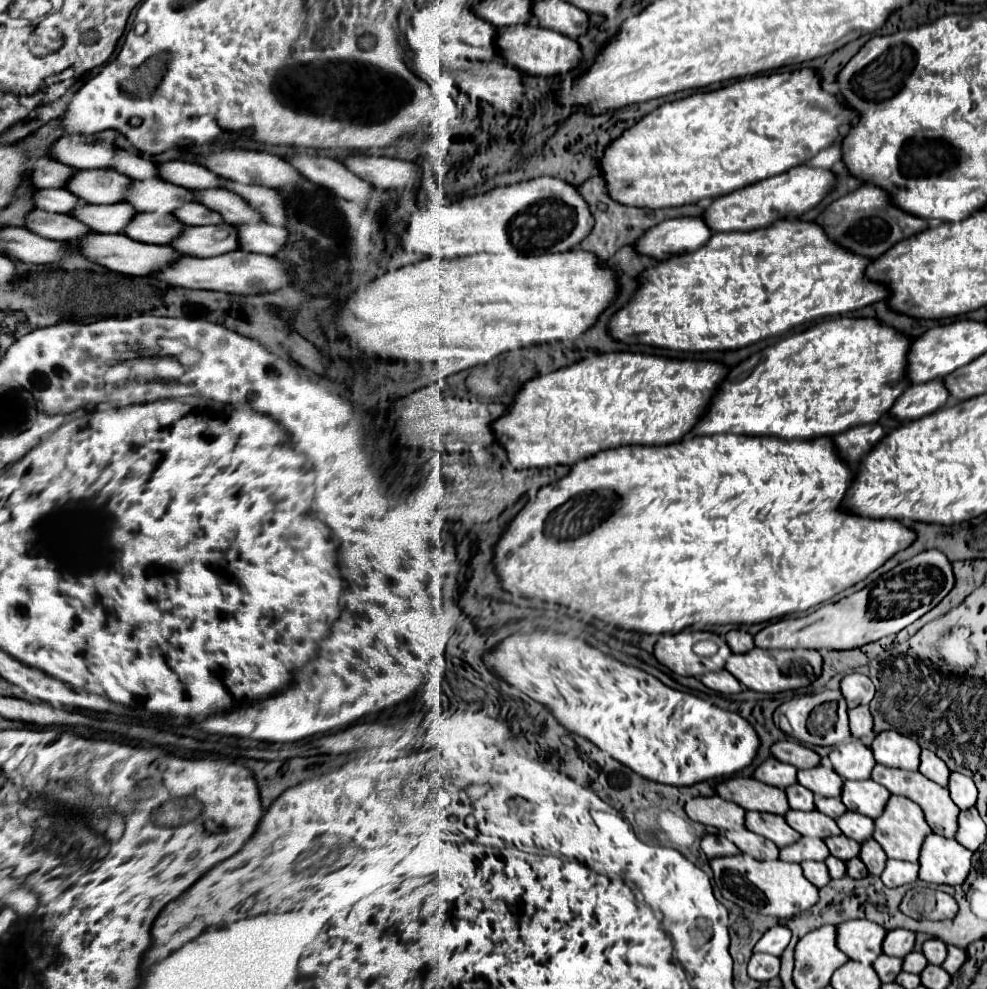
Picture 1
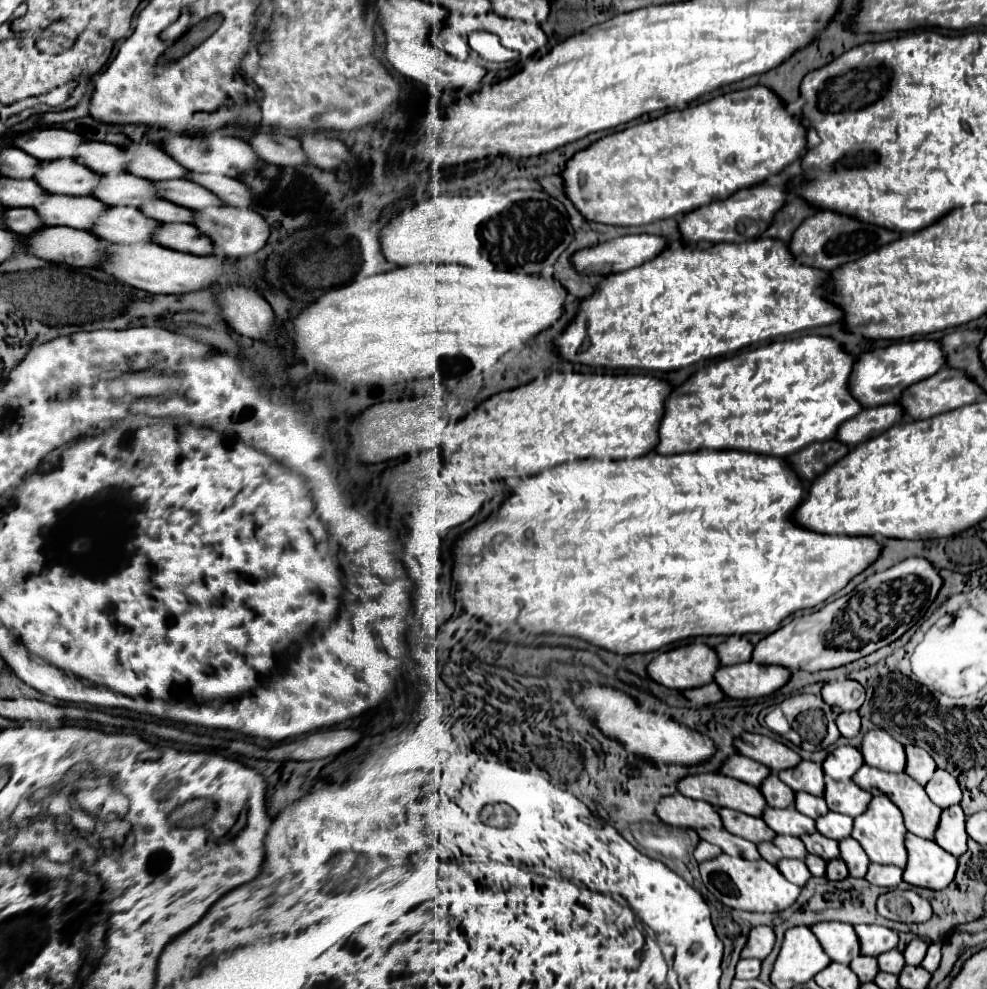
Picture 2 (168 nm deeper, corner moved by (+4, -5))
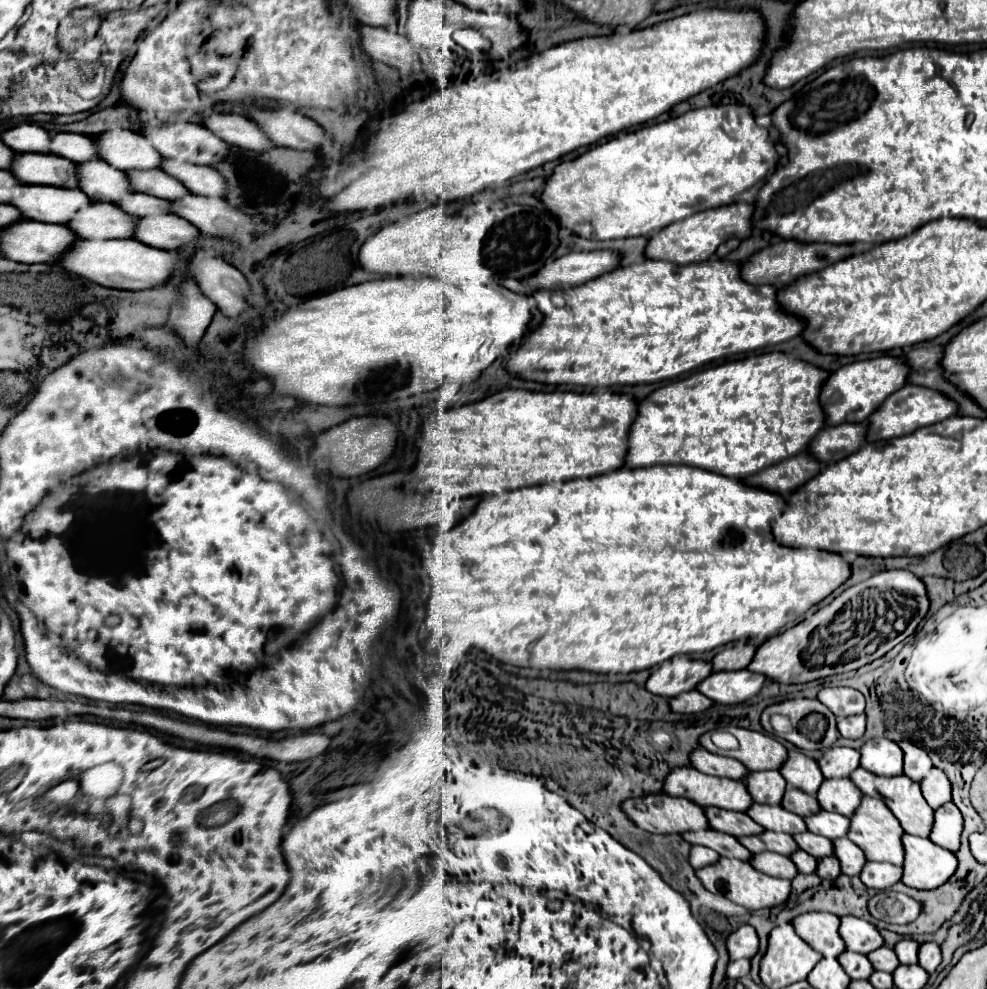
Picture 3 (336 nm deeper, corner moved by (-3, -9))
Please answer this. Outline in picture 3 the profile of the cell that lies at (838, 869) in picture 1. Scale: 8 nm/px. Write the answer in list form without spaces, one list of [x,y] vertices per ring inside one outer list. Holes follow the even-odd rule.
[[[796,850],[790,860],[796,864],[798,872],[804,872],[804,874],[812,874],[816,870],[816,858],[814,856],[808,856],[804,850]]]

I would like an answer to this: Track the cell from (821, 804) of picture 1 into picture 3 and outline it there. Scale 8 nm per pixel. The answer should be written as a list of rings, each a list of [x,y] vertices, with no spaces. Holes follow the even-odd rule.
[[[788,788],[784,792],[784,798],[782,798],[780,806],[786,808],[788,812],[798,814],[798,816],[810,816],[816,810],[820,810],[820,806],[816,804],[814,796],[808,796],[806,792],[800,792],[800,790],[794,790],[794,788]]]

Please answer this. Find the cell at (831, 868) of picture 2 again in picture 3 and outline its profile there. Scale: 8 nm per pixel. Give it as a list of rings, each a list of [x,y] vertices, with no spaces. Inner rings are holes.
[[[826,856],[822,860],[818,860],[818,868],[816,868],[816,874],[820,878],[836,878],[840,876],[840,864],[838,864],[838,858],[836,856]]]

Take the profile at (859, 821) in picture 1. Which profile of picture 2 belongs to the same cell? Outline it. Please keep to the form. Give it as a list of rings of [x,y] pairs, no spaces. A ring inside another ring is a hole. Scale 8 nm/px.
[[[829,812],[827,816],[817,818],[817,830],[833,840],[845,840],[851,836],[853,832],[853,818],[845,816],[845,814],[835,814]]]

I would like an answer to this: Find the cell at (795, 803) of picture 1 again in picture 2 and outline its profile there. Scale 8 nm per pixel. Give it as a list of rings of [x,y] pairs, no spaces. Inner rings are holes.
[[[773,772],[773,776],[769,776],[769,780],[765,780],[765,784],[761,784],[761,792],[767,800],[767,804],[771,808],[789,808],[793,806],[793,798],[795,798],[795,792],[783,784],[777,774]]]

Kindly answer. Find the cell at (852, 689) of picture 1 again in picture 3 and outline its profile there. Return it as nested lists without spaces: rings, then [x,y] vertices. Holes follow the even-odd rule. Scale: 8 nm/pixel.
[[[822,688],[818,700],[838,718],[864,712],[864,696],[854,688]]]

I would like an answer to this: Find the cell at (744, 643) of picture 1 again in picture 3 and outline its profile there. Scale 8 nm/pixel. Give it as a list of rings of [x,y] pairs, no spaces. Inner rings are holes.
[[[736,644],[736,646],[722,648],[712,658],[712,670],[714,672],[722,672],[722,670],[744,670],[750,664],[754,652],[756,652],[756,648],[752,644]]]

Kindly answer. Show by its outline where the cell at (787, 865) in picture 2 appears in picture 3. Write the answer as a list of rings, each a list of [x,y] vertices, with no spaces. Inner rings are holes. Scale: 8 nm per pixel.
[[[762,852],[762,854],[754,854],[750,858],[750,864],[764,872],[764,874],[770,874],[770,876],[776,876],[776,878],[786,878],[790,880],[794,874],[796,874],[796,866],[792,864],[792,860],[788,856],[782,856],[782,854],[776,854],[776,852]]]

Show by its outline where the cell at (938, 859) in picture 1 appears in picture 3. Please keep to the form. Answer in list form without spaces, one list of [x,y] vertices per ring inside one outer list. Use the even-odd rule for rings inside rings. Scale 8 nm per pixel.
[[[904,834],[902,844],[906,852],[902,882],[906,886],[932,890],[956,872],[956,856],[950,850],[938,848],[930,838]]]

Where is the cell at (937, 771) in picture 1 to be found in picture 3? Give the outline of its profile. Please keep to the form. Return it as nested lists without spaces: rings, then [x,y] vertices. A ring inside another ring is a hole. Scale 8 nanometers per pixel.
[[[902,740],[902,742],[896,742],[900,748],[902,748],[902,752],[904,752],[904,774],[908,776],[908,778],[912,778],[912,780],[922,780],[924,778],[924,772],[928,772],[928,768],[932,768],[932,760],[928,758],[928,754],[926,754],[926,750],[922,750],[922,748],[918,748],[916,744],[912,744],[912,742],[906,742],[906,740]]]

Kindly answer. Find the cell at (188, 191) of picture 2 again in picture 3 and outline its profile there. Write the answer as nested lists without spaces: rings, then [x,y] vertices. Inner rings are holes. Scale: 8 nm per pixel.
[[[158,168],[152,170],[126,170],[124,172],[130,186],[136,192],[144,192],[156,198],[164,198],[164,200],[178,200],[180,196],[190,194],[176,178],[164,174]]]

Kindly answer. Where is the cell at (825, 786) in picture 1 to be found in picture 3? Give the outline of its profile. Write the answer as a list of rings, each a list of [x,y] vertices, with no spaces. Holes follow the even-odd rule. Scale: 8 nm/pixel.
[[[788,750],[788,756],[778,772],[784,776],[788,788],[798,788],[806,794],[814,794],[824,780],[818,764],[800,750]]]

